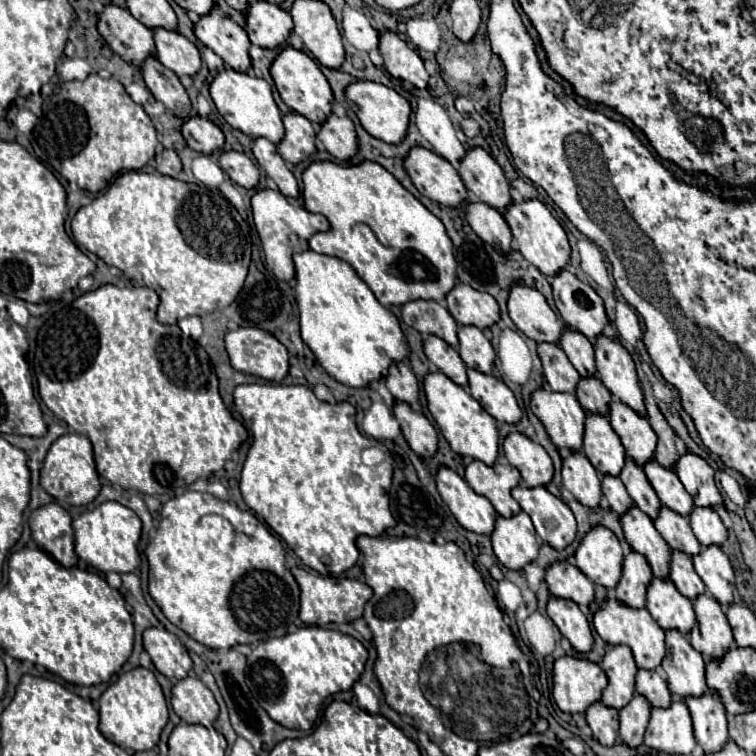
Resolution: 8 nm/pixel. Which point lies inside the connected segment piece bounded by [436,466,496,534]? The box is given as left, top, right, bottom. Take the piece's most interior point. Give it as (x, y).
(474, 512)

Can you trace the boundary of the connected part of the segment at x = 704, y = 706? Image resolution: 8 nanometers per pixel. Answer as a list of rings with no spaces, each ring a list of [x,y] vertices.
[[[706,690],[700,696],[684,698],[694,724],[696,742],[704,752],[716,752],[728,742],[726,708],[716,690]]]

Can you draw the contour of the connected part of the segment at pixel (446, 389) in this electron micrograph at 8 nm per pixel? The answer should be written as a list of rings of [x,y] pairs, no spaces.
[[[430,372],[424,376],[424,392],[428,400],[428,410],[434,416],[440,432],[448,440],[450,448],[460,456],[476,458],[492,466],[498,456],[498,428],[496,420],[480,406],[480,402],[442,372]]]

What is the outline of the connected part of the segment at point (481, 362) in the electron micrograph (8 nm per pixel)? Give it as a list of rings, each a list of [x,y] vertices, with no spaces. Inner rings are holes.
[[[460,326],[458,340],[460,340],[458,354],[466,362],[466,366],[488,374],[492,370],[496,352],[490,340],[484,336],[484,332],[476,326]]]

